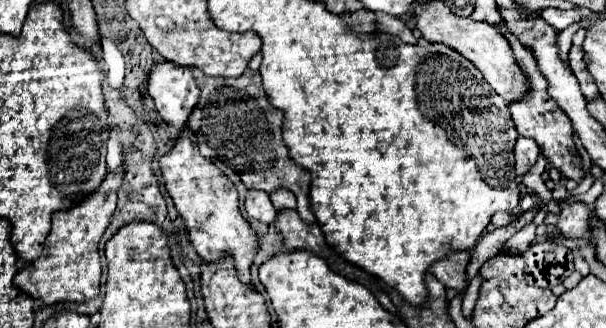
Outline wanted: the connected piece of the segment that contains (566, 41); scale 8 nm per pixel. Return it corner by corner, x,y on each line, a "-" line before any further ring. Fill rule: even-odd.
581,22
577,24
571,24
567,26
565,30
559,30
557,32
557,44
559,44
559,56
563,56
563,62
567,64
567,54
569,54
569,48
571,48
571,38
573,34
581,28

